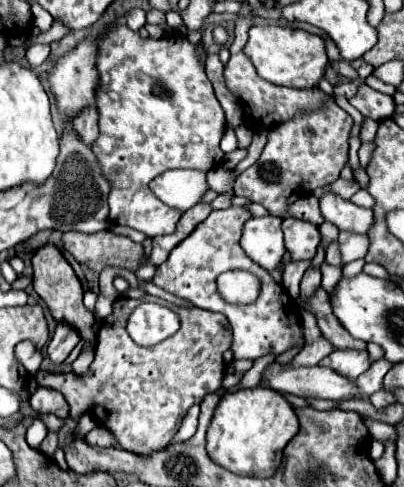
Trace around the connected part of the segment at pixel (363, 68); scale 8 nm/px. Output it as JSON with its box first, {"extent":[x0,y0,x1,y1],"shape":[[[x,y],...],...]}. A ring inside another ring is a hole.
{"extent":[350,58,374,82],"shape":[[[360,58],[360,60],[352,60],[350,64],[352,64],[352,68],[358,72],[358,76],[360,76],[362,82],[364,82],[372,72],[374,72],[374,68],[372,68],[368,62],[364,62],[362,58]]]}

